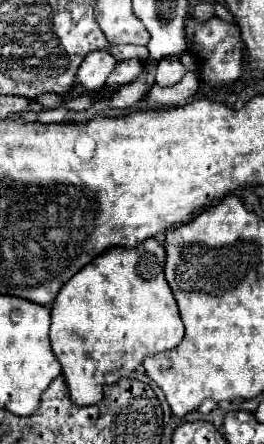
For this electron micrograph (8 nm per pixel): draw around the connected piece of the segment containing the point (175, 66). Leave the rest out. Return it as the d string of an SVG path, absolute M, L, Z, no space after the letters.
M165 57L163 61L157 63L157 85L167 87L167 85L175 85L183 79L183 75L187 73L187 69L183 67L183 63L179 61L179 57Z

